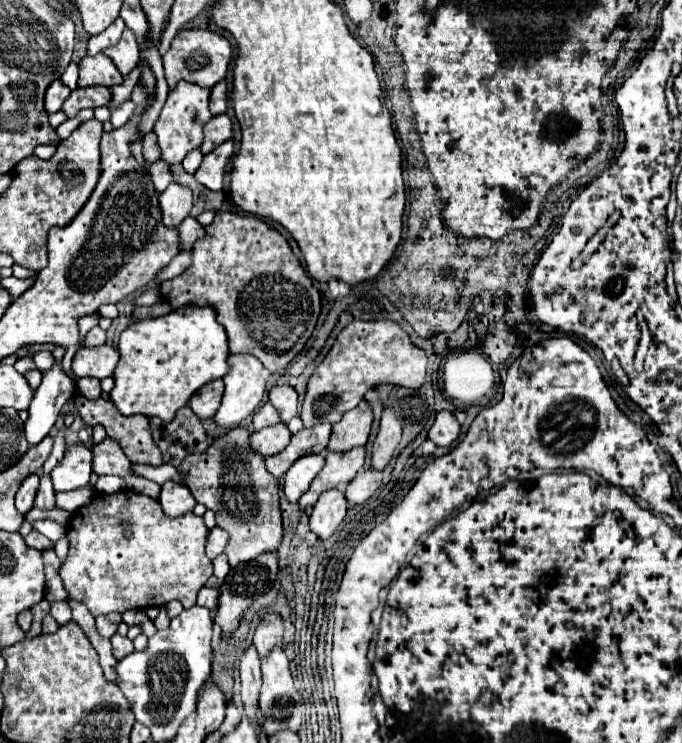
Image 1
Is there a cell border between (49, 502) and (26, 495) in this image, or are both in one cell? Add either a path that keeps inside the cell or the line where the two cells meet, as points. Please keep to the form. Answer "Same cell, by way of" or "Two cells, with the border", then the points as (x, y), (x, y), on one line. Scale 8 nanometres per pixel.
Two cells, with the border (34, 506), (36, 493), (38, 492), (40, 486), (40, 475)

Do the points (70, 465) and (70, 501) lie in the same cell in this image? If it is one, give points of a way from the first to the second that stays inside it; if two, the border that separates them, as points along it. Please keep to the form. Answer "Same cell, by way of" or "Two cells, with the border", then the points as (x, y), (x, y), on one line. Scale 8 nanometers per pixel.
Two cells, with the border (56, 493), (75, 491), (79, 488), (84, 488), (85, 486), (89, 485)

